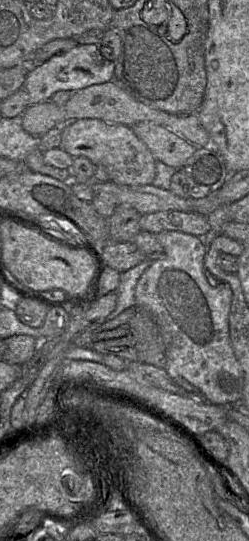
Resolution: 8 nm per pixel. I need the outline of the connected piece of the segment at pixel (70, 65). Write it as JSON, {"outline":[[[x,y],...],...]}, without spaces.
{"outline":[[[81,44],[68,52],[54,55],[42,63],[36,63],[28,72],[23,88],[29,96],[29,105],[51,101],[58,91],[77,91],[91,85],[113,81],[115,62],[103,59],[99,45]]]}

